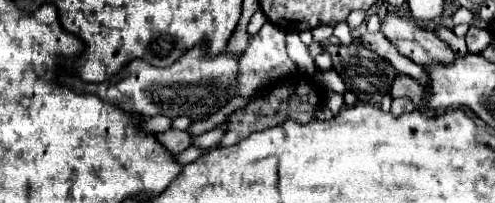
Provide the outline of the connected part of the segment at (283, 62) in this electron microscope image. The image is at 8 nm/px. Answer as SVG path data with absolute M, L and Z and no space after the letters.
M265 23L261 31L253 37L249 47L243 51L241 61L239 61L239 95L243 97L253 97L259 89L275 83L277 79L289 77L297 73L297 65L289 59L287 49L285 49L285 31L279 29L273 23Z

